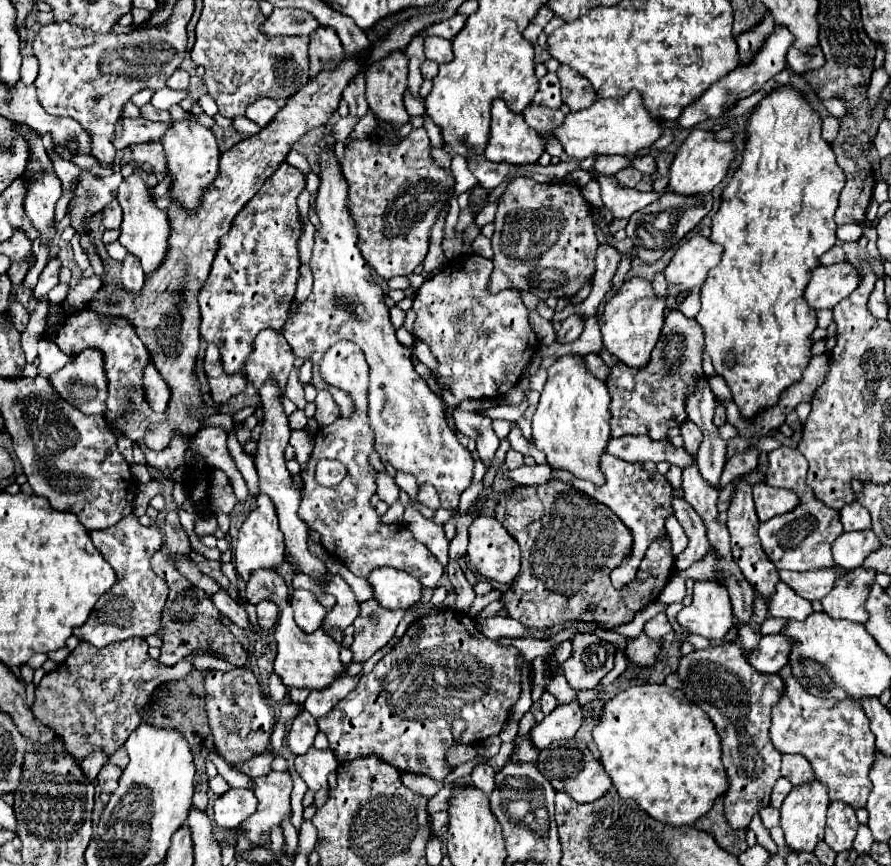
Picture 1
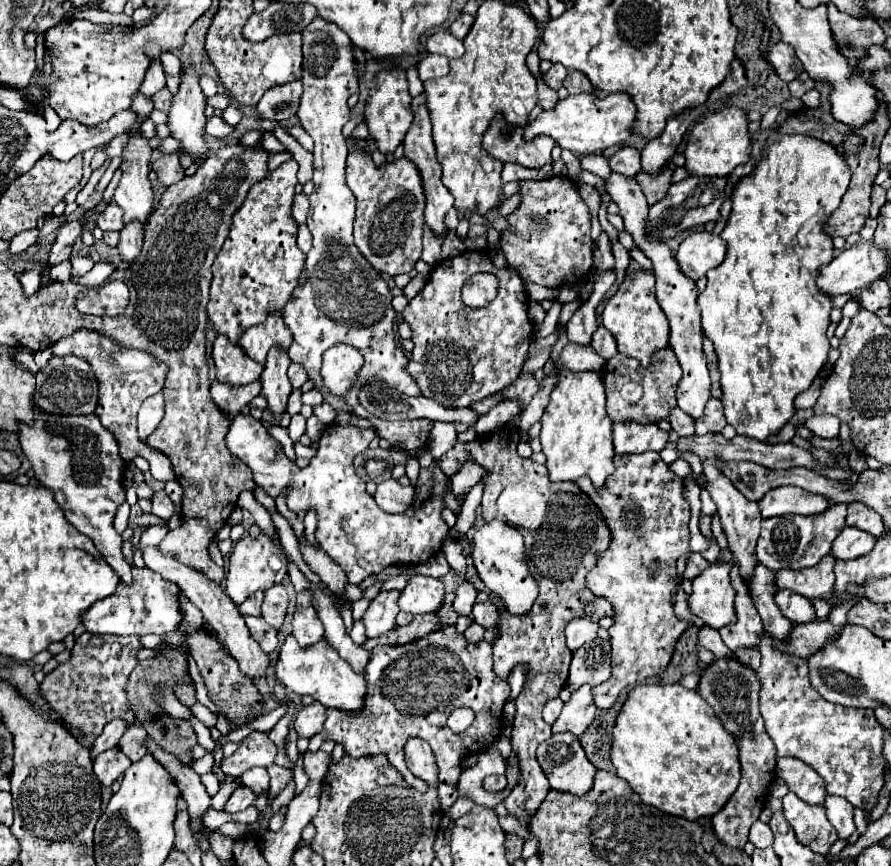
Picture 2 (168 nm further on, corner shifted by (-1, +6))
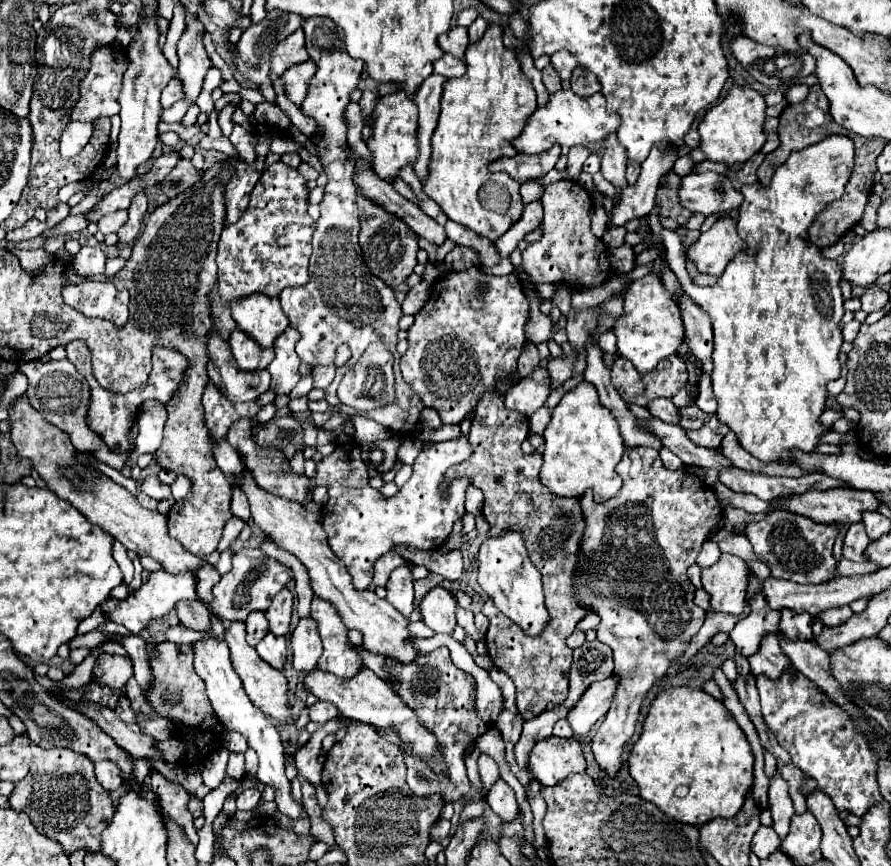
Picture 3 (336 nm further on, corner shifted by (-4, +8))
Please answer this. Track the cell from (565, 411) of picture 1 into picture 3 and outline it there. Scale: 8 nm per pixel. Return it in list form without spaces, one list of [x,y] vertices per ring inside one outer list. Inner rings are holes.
[[[583,380],[573,390],[565,392],[551,414],[545,428],[545,452],[539,478],[553,494],[581,496],[587,488],[593,488],[597,502],[605,502],[621,488],[621,478],[615,468],[621,462],[623,450],[617,424],[613,424],[613,416],[609,416],[599,402],[597,388]]]

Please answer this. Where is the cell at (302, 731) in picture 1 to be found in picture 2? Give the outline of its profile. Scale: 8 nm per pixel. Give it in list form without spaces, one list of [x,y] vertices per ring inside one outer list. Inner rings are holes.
[[[314,702],[312,706],[306,706],[296,714],[294,728],[300,738],[312,738],[322,730],[324,720],[326,720],[326,708],[320,702]]]

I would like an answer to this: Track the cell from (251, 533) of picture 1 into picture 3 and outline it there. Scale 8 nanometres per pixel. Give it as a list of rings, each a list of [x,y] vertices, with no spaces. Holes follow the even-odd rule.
[[[243,548],[235,552],[231,570],[219,582],[223,596],[215,596],[213,604],[209,604],[213,614],[227,620],[245,620],[247,614],[253,610],[267,610],[273,596],[293,578],[293,572],[285,564],[277,562],[275,558],[269,558],[259,548]]]

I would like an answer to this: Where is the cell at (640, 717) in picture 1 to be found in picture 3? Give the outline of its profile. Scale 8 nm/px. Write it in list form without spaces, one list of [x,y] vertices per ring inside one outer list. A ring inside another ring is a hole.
[[[687,686],[669,688],[655,696],[645,716],[643,732],[629,752],[627,764],[639,786],[641,798],[653,802],[669,818],[693,826],[703,826],[717,816],[733,818],[743,806],[745,794],[753,784],[753,752],[731,712],[723,706],[723,702],[715,700],[707,692]]]

